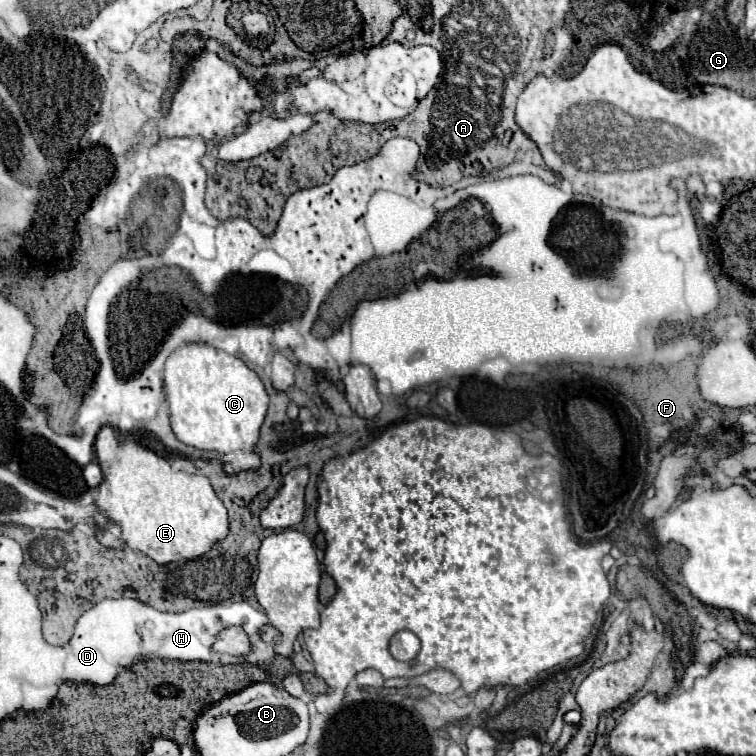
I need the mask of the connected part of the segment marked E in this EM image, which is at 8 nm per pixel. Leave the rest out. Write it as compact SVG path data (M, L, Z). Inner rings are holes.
M103 426L95 440L95 458L103 472L103 482L95 488L95 508L111 518L111 522L120 530L120 540L131 550L143 552L153 558L157 564L169 564L179 560L193 560L211 550L211 546L223 540L229 532L227 510L223 502L213 492L209 480L201 474L187 474L173 470L171 464L157 456L153 450L141 446L131 436L119 434L111 426Z

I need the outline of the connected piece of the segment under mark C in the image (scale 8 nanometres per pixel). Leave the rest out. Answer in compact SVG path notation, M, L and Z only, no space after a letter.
M203 342L185 344L179 350L175 350L165 362L165 390L169 398L171 428L181 442L201 450L221 452L221 460L225 462L225 472L229 474L235 474L239 470L259 468L259 456L253 452L253 446L259 438L259 428L267 412L269 396L257 372L251 370L241 358L227 354L225 350L217 350L211 344Z

